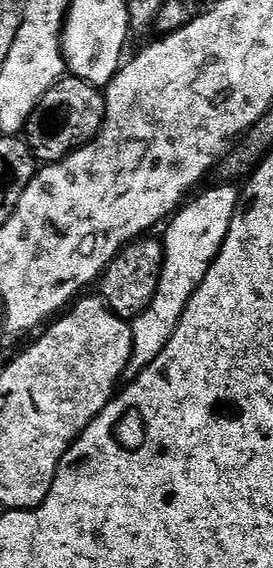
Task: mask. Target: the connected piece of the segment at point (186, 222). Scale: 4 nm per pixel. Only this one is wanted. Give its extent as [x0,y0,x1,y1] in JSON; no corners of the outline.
[124,185,241,380]

